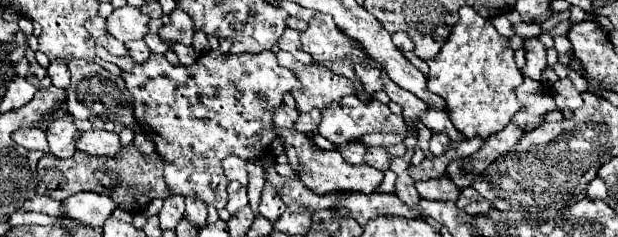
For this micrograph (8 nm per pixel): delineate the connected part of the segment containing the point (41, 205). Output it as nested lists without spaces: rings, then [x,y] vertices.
[[[36,195],[32,199],[26,199],[24,203],[18,205],[20,211],[40,211],[40,213],[46,213],[46,215],[52,215],[52,217],[58,217],[58,219],[64,219],[64,211],[62,211],[62,201],[56,201],[52,197],[46,197],[46,195]]]

